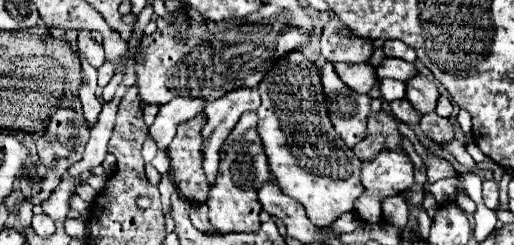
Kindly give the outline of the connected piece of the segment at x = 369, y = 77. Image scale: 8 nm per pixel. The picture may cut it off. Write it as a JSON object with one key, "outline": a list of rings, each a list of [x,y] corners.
{"outline":[[[333,64],[335,74],[357,94],[367,94],[377,82],[375,68],[371,64]]]}

